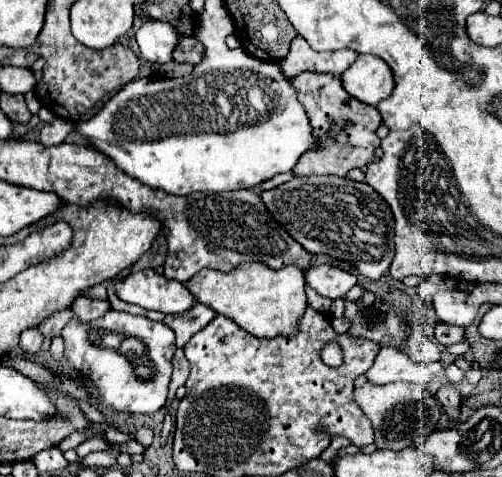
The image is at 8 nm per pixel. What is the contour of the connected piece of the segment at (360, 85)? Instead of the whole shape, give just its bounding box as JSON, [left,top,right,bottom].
[342,55,394,105]

